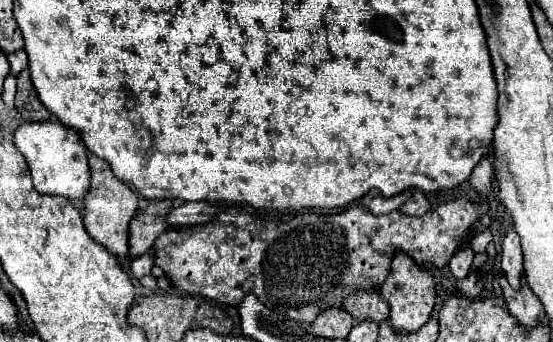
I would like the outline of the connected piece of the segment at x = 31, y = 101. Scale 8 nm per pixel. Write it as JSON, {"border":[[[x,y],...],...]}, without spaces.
{"border":[[[22,70],[18,74],[18,92],[16,92],[16,110],[24,120],[50,120],[52,114],[40,102],[34,84],[30,80],[30,72]]]}

